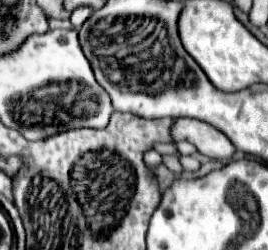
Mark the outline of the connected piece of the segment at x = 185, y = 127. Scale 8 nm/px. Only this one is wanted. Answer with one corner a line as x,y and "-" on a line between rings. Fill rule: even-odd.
177,118
173,124
173,140
191,142
203,156
211,160
231,160
237,148
233,142
215,126
193,120
193,118

